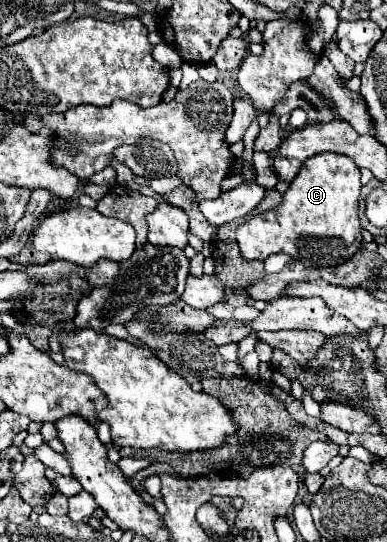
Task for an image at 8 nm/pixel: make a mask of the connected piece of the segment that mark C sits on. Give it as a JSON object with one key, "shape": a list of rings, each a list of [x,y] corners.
{"shape":[[[335,153],[307,159],[299,175],[283,193],[281,205],[249,217],[237,227],[237,243],[245,259],[265,261],[273,253],[287,253],[305,267],[333,267],[349,261],[361,247],[357,203],[361,193],[357,165]]]}

